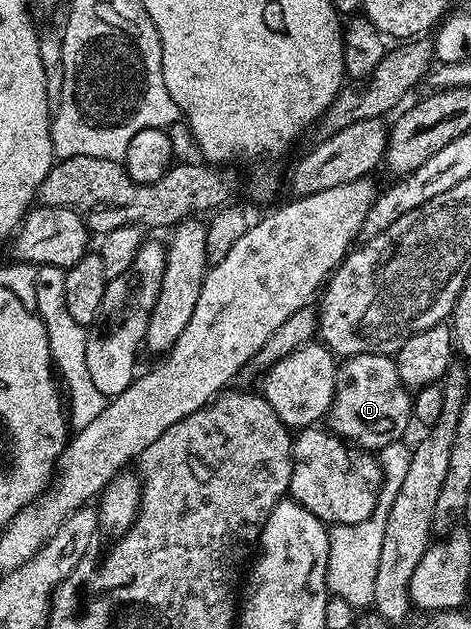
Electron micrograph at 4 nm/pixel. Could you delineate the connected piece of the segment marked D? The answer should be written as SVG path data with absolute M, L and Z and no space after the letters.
M358 353L357 355L353 355L352 357L348 357L338 362L335 371L335 394L333 395L333 403L329 407L329 411L325 418L325 425L336 437L342 437L344 441L350 443L352 446L358 447L360 450L378 451L384 449L389 443L400 440L400 438L404 436L402 433L406 431L407 424L412 424L413 421L413 414L411 412L412 400L412 394L401 383L401 375L397 375L394 356L385 353Z

